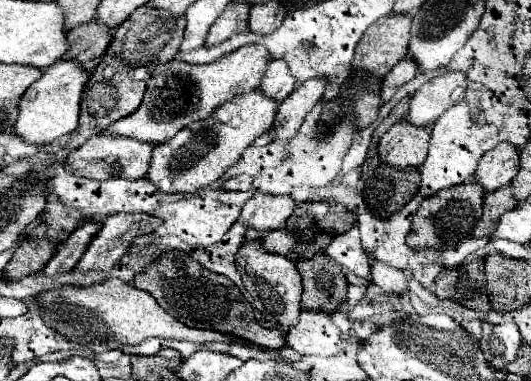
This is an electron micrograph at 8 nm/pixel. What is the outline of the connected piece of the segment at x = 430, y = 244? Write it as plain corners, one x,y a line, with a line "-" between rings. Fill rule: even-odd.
471,180
459,186
439,190
433,196
425,198
413,218
413,230
407,236
409,246
447,250
447,248
453,248
459,240
469,238
483,212
483,196
485,196
483,186
477,180

